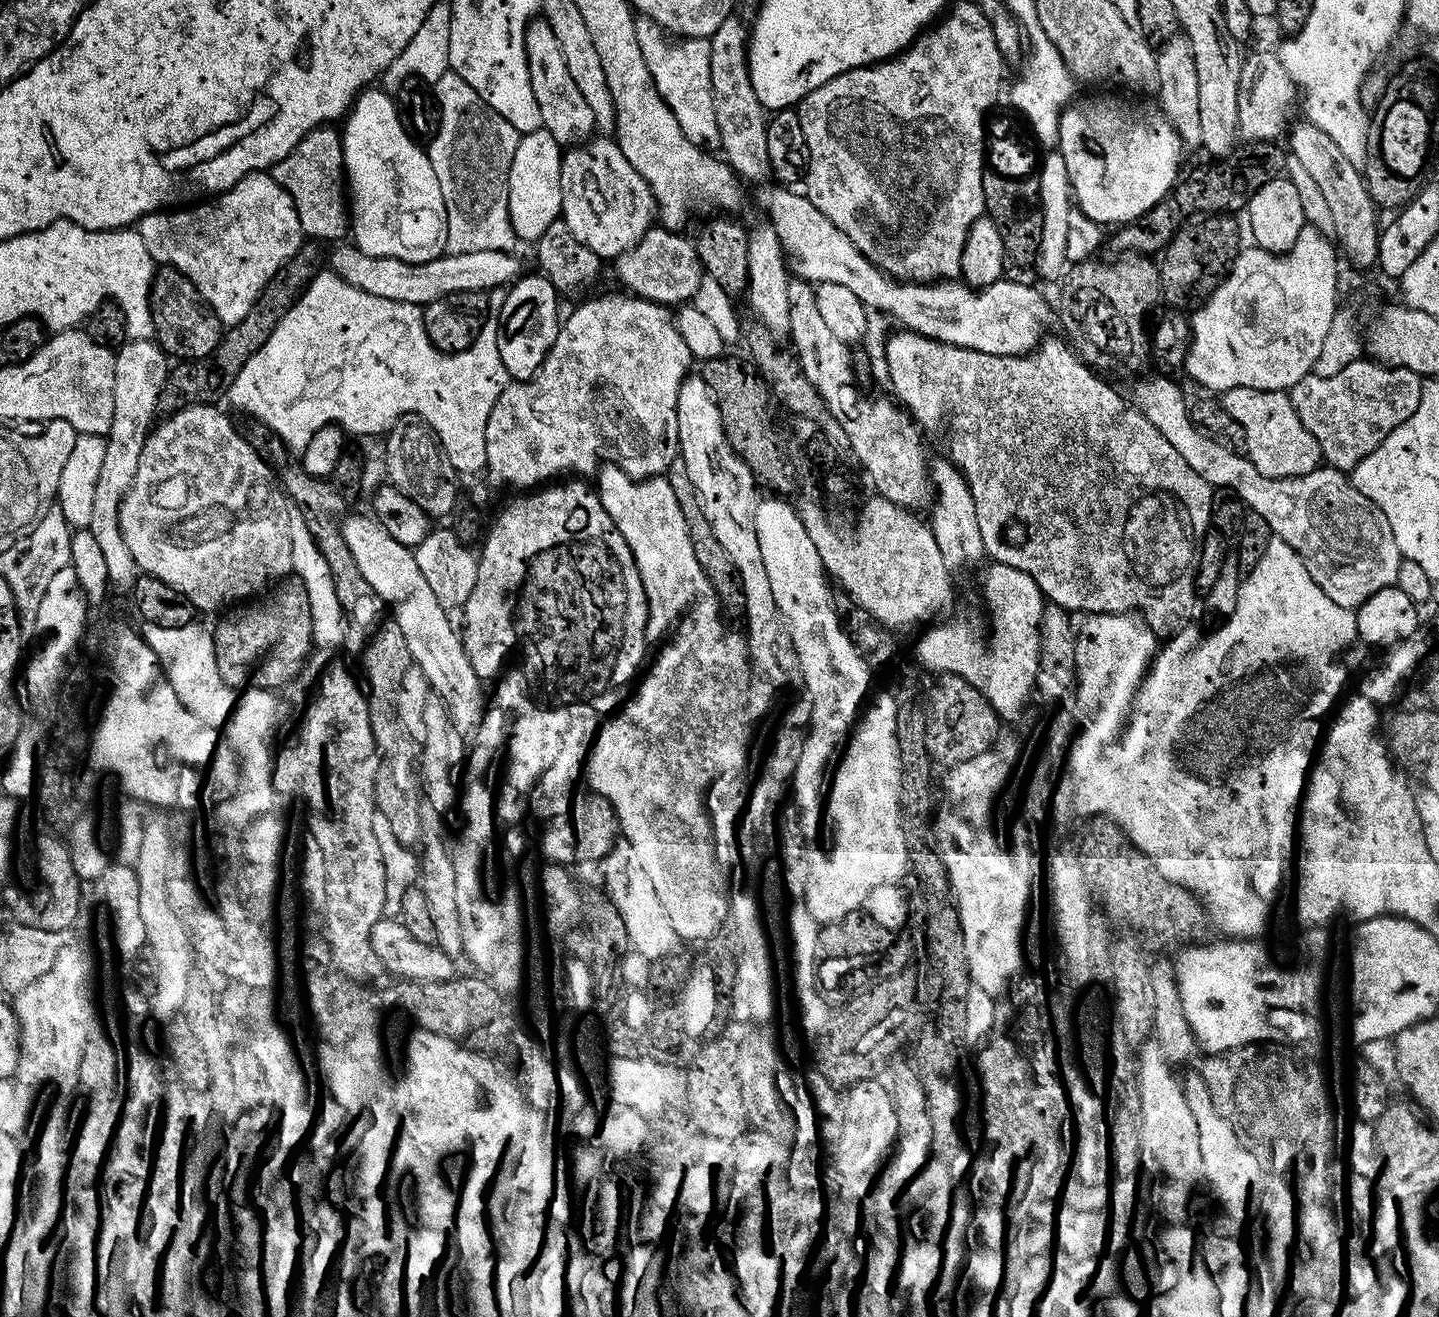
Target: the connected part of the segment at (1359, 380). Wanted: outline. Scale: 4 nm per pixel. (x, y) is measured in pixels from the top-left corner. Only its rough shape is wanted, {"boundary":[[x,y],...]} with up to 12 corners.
{"boundary":[[1359,358],[1290,389],[1333,468],[1419,406],[1421,377]]}

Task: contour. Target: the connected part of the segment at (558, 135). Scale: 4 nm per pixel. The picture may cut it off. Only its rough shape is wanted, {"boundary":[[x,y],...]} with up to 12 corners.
{"boundary":[[548,21],[524,32],[540,123],[562,146],[592,132]]}

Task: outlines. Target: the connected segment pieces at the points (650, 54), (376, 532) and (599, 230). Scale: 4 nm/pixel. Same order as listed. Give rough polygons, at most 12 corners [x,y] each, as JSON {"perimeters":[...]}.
{"perimeters":[[[637,19],[658,94],[699,148],[720,142],[711,39]],[[345,515],[362,577],[433,685],[476,700],[477,669],[413,549]],[[599,135],[569,147],[561,219],[604,260],[653,227],[642,174]]]}

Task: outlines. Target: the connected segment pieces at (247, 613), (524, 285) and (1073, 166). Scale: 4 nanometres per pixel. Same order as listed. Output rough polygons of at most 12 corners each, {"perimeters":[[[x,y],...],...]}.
{"perimeters":[[[285,576],[264,608],[211,629],[235,690],[279,690],[313,651],[310,604]],[[521,275],[498,313],[509,377],[530,380],[560,332],[556,288]],[[1112,96],[1060,113],[1079,210],[1137,221],[1177,183],[1159,107]]]}

